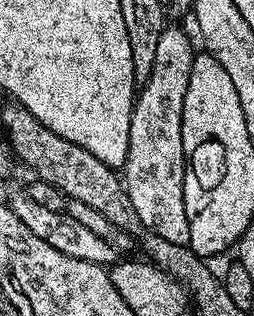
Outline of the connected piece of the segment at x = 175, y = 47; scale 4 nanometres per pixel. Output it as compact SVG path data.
M164 25L155 38L151 71L144 82L142 79L135 95L135 106L131 110L127 162L121 167L121 178L133 204L133 212L137 212L141 224L149 228L152 234L161 236L161 240L169 240L169 244L187 246L189 220L185 216L184 186L177 186L177 156L163 156L163 122L159 122L161 110L183 110L183 97L191 86L196 69L191 42L181 26Z

